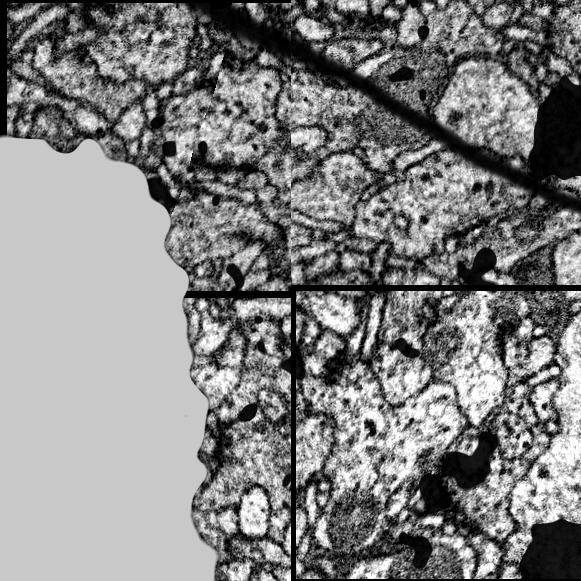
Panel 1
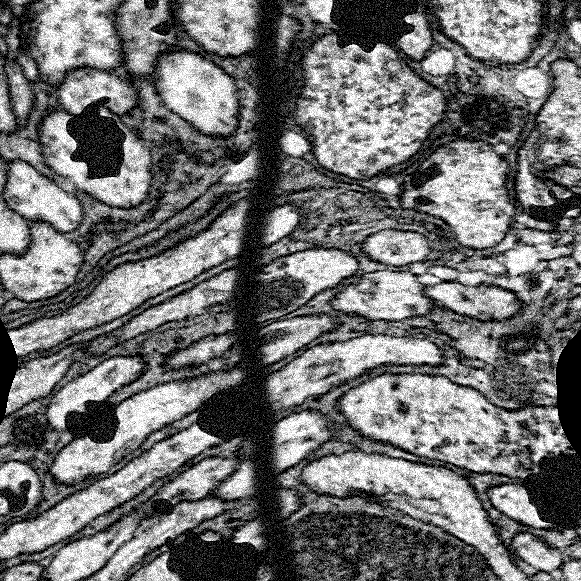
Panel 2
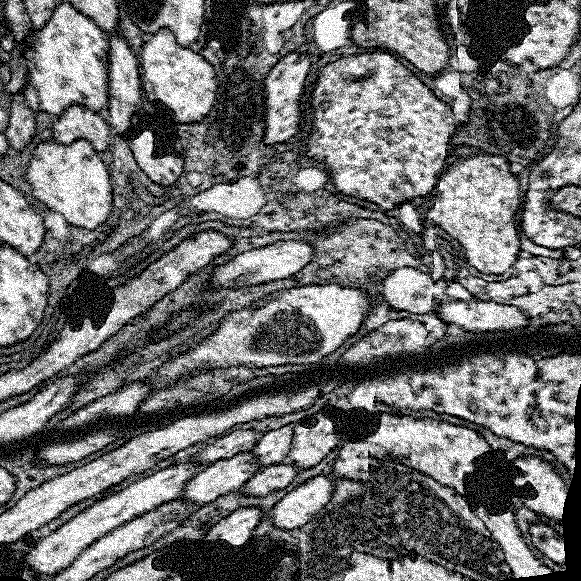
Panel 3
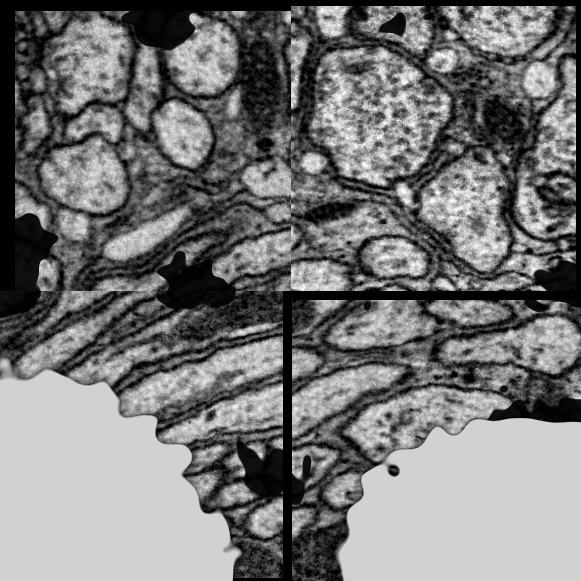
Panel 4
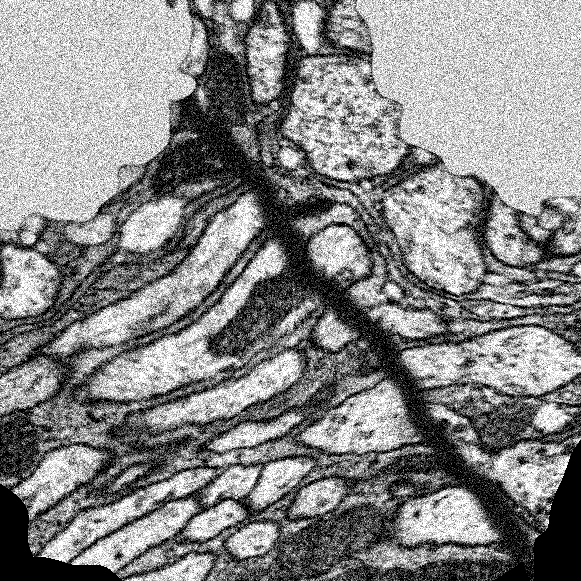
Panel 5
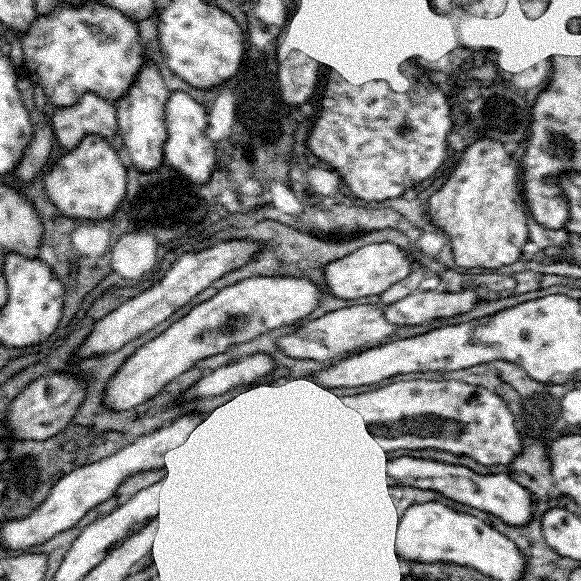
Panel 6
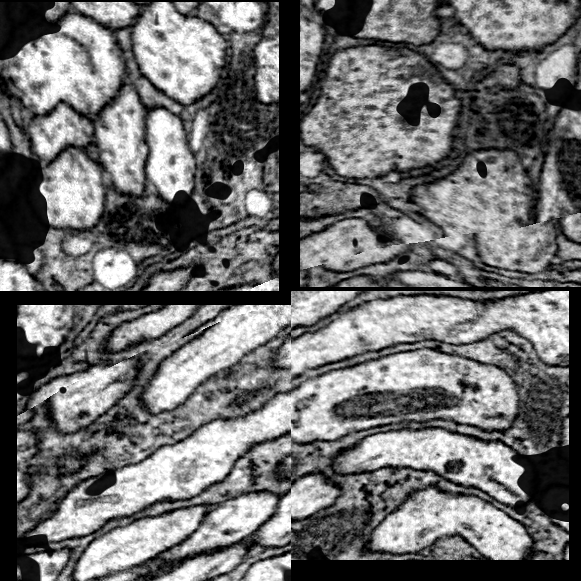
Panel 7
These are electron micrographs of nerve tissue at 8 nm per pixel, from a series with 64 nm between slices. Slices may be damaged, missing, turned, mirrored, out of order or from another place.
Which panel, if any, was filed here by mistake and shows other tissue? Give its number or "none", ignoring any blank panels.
1

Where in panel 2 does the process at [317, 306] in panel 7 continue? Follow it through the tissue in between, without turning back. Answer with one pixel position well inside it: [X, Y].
[385, 295]

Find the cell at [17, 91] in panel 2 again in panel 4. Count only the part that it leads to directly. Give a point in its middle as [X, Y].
[38, 127]

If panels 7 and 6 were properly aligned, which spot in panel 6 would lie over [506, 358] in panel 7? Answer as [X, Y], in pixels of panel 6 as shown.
[495, 383]

